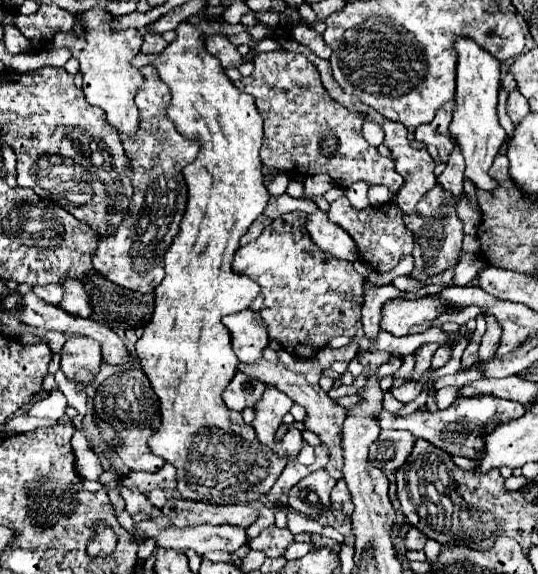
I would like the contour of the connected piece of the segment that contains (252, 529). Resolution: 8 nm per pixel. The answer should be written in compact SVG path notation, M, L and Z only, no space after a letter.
M261 507L259 518L247 529L247 539L257 537L262 530L275 523L274 514L267 507Z

